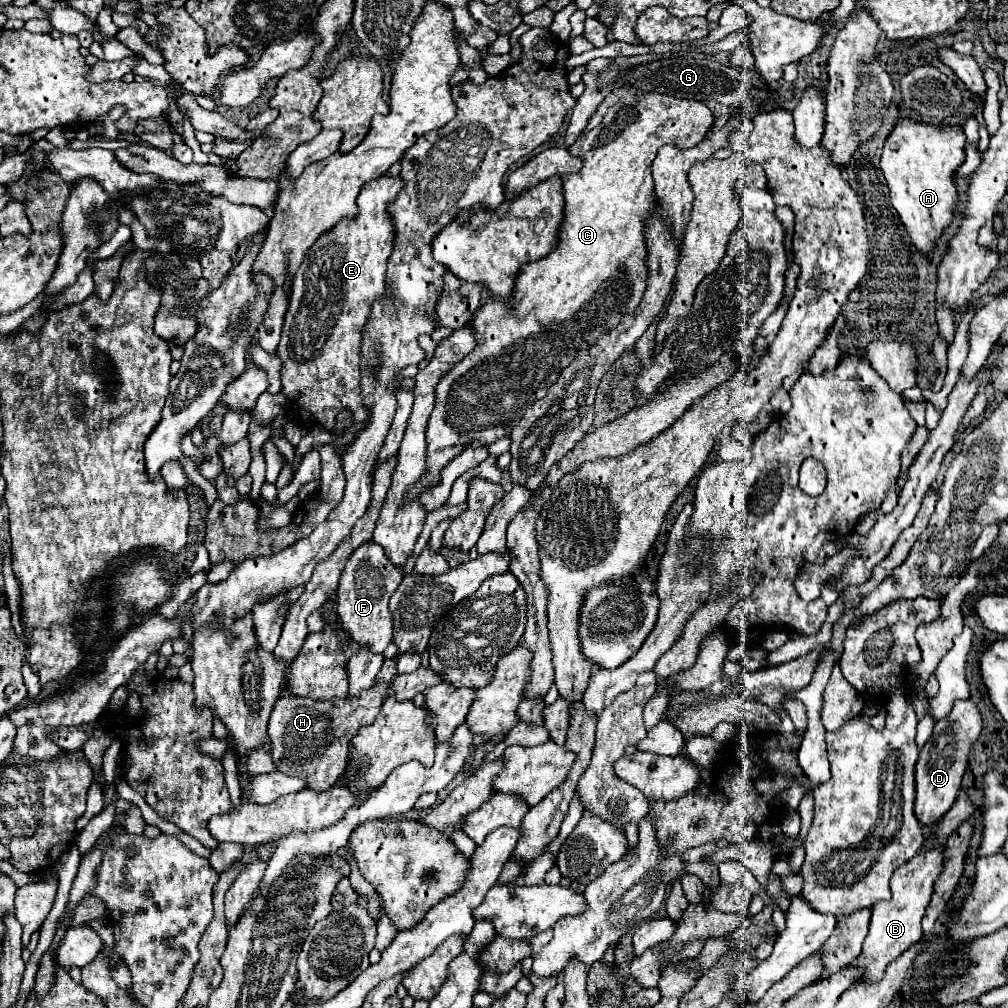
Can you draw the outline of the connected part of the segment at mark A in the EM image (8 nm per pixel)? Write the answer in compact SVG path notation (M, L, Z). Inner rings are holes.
M900 118L892 128L884 150L880 168L890 188L890 202L898 210L916 248L928 252L940 238L940 232L952 222L958 194L954 188L954 172L964 162L966 136L960 126L934 128L930 124Z

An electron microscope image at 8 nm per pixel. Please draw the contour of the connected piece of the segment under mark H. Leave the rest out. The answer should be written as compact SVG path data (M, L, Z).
M376 684L368 692L362 692L356 700L296 700L282 690L274 704L272 718L268 722L270 756L278 772L298 776L306 782L306 788L314 792L328 790L336 784L338 776L348 762L350 738L366 724L370 724L382 708L390 692L390 686Z

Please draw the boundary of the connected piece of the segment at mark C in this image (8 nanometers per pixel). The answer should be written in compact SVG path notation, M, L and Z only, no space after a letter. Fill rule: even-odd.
M614 88L604 100L602 104L596 108L596 112L592 114L592 118L588 120L586 128L582 130L582 134L578 136L578 140L570 146L572 156L582 156L584 158L584 168L576 174L570 176L562 176L562 194L564 194L564 218L558 230L558 246L544 258L528 262L520 268L520 272L516 274L514 286L512 286L512 296L508 300L508 304L498 298L498 296L488 296L488 300L474 312L470 324L474 330L474 338L476 338L476 346L474 350L460 362L456 364L456 370L448 372L448 376L444 376L444 380L440 380L434 388L436 394L436 408L430 414L428 420L428 428L426 428L426 470L420 476L420 480L410 486L406 490L406 500L414 500L418 496L422 496L426 490L430 490L432 486L436 486L440 482L440 472L442 468L446 468L450 464L450 460L454 456L458 456L466 446L490 446L492 442L508 436L512 432L512 428L520 422L520 418L524 416L526 408L530 408L536 400L542 400L548 392L548 388L556 382L556 378L560 376L560 372L574 360L576 352L582 348L588 348L588 344L596 344L596 340L608 332L608 328L616 328L616 324L620 324L624 314L632 314L636 310L636 306L640 304L640 298L644 296L644 232L640 232L640 216L644 216L644 212L648 212L648 208L652 208L652 200L654 200L654 184L652 184L652 160L658 152L660 146L664 144L676 144L678 148L692 148L696 146L706 132L710 130L710 126L714 124L714 116L712 112L696 100L678 100L674 96L666 96L666 94L658 94L658 92L642 92L640 88Z

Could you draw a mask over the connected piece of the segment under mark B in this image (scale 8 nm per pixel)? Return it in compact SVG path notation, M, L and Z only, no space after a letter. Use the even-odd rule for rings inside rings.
M932 848L928 852L918 852L908 864L900 866L892 876L892 900L890 902L876 902L872 920L870 920L870 932L862 944L862 954L850 962L850 966L856 966L862 972L860 980L864 982L878 982L886 966L896 960L900 954L904 954L908 948L918 944L922 940L922 926L920 920L926 912L926 906L932 896L932 884L940 872L940 856L944 852L942 848Z

